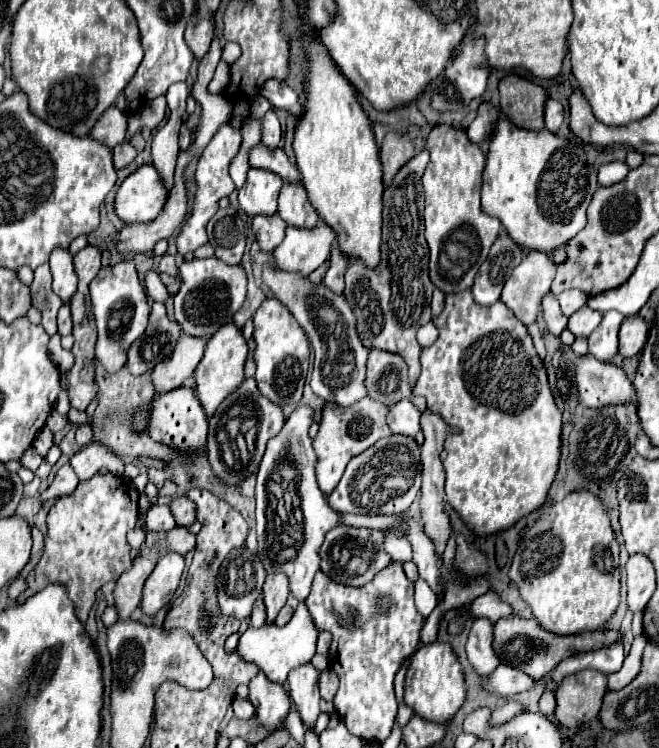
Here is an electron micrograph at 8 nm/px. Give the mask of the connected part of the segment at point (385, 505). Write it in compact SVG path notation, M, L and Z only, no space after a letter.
M392 434L348 462L342 480L328 496L328 502L338 514L402 514L418 496L420 484L422 464L418 442L410 436Z

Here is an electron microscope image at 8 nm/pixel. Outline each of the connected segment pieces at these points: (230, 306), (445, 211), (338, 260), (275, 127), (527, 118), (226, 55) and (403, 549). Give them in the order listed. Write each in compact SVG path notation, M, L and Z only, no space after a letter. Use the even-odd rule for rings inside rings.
M204 258L182 262L182 288L174 296L176 322L186 334L212 336L220 326L232 322L232 316L240 310L246 298L246 272L242 266L224 264L218 258Z
M438 124L426 138L426 150L430 162L426 166L424 184L424 224L426 242L430 248L430 280L444 294L470 290L478 268L486 260L490 246L498 238L500 220L482 212L480 188L482 172L486 166L486 154L468 140L464 130ZM458 258L462 262L458 262Z
M332 246L332 264L324 276L324 284L334 292L334 294L342 294L344 292L344 272L346 272L348 260L344 254L340 254L338 246Z
M268 112L264 118L260 118L262 122L262 144L266 148L278 148L280 144L280 122L276 118L274 112Z
M510 74L500 82L500 110L518 128L536 132L544 128L546 98L544 88L516 74Z
M226 42L226 44L222 46L222 60L224 60L226 64L232 64L232 62L238 58L238 54L240 54L240 46L238 46L238 44Z
M384 530L386 534L386 550L388 554L392 554L392 560L404 564L408 560L412 560L412 548L408 544L408 540L400 538L394 530Z

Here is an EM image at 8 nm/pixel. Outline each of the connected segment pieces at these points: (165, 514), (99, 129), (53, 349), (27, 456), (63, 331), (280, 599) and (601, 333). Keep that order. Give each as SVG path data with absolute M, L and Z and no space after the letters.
M154 504L150 510L148 510L148 516L146 516L146 528L150 532L168 532L176 526L174 522L174 516L170 514L170 508L166 504Z
M112 106L100 116L100 120L92 128L90 136L96 142L100 142L112 150L116 144L120 144L126 138L126 122L128 122L126 114L120 112L116 106Z
M58 334L50 338L48 350L50 350L52 360L56 362L56 366L58 366L62 372L66 372L66 370L70 370L70 368L74 366L74 354L72 354L70 350L64 350L64 348L60 346L60 336L58 336Z
M31 446L25 451L24 458L21 458L21 464L25 468L30 468L30 470L37 470L43 460L34 447Z
M64 304L58 312L58 334L68 336L72 332L72 316L70 316L70 306Z
M268 574L264 582L264 604L266 604L266 624L272 624L280 612L280 608L286 604L286 598L290 594L288 582L284 574Z
M618 312L604 314L600 328L596 328L588 338L592 356L596 356L602 362L612 362L612 358L618 354L618 328L622 320L624 318Z

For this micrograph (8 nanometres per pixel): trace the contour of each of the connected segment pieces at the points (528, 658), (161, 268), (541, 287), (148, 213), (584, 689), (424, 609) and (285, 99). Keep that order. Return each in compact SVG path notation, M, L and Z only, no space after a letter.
M510 616L510 618L512 620L500 620L494 626L496 632L500 632L500 636L496 636L496 640L500 638L500 654L498 656L508 666L516 666L516 668L524 670L534 680L550 674L570 654L578 654L578 652L584 652L584 650L590 650L590 648L598 648L606 642L614 642L618 638L622 638L620 632L584 632L584 634L574 634L574 636L558 636L558 634L552 634L552 632L546 632L534 620L524 620L524 618L518 618L518 616Z
M164 254L164 256L162 256L162 260L158 262L156 270L158 270L158 272L166 272L166 274L170 274L170 276L176 276L176 274L178 274L178 264L176 264L174 256Z
M526 252L518 268L506 280L502 290L502 302L506 308L526 326L536 320L540 300L550 292L550 284L556 274L556 264L544 252Z
M152 164L132 172L116 192L114 210L124 224L152 222L168 200L168 192Z
M580 670L566 676L554 694L556 720L566 728L576 728L598 716L606 694L606 676L596 670Z
M418 578L416 580L416 608L418 608L418 612L424 618L428 618L430 612L436 608L436 604L438 604L438 596L434 594L434 590L428 586L426 580Z
M270 80L264 84L264 88L260 90L262 96L274 106L274 108L286 108L290 110L294 116L300 116L302 104L298 102L298 96L292 88L288 88L282 80Z

